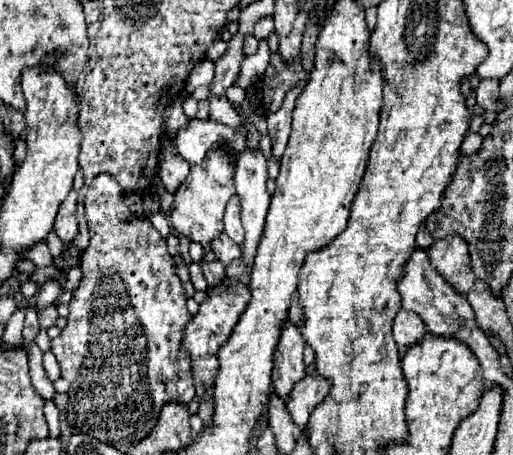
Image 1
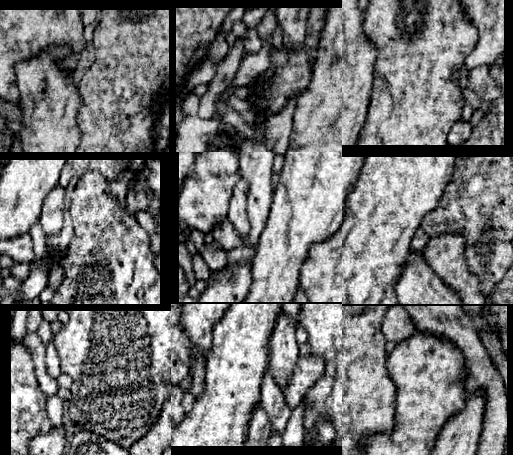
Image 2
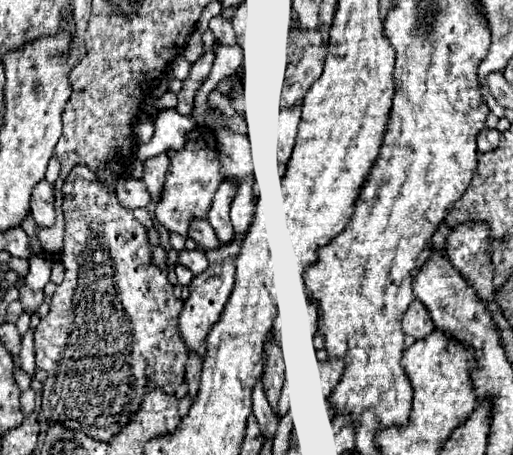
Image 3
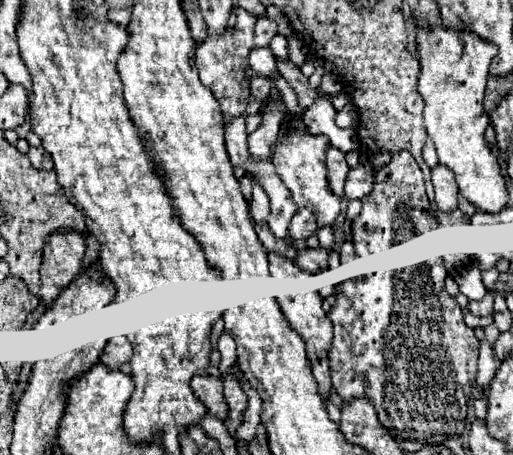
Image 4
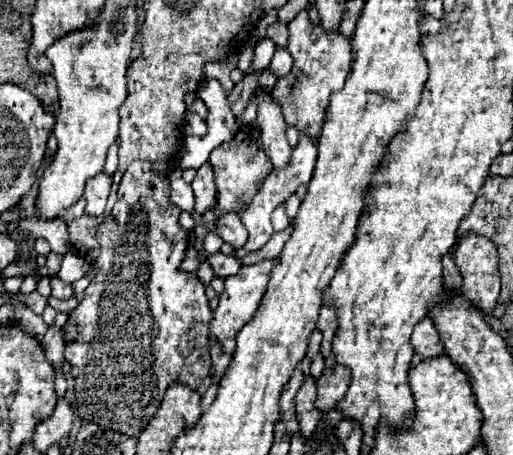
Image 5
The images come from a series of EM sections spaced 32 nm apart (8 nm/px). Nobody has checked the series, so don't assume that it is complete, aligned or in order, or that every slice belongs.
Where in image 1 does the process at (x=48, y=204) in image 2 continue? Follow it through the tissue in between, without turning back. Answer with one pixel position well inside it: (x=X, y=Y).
(x=65, y=226)

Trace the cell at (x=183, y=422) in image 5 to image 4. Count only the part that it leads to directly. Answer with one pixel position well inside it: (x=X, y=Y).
(x=359, y=425)

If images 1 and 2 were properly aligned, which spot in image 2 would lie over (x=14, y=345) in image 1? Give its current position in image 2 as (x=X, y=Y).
(x=18, y=340)

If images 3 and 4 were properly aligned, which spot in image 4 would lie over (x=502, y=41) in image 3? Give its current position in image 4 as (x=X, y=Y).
(x=7, y=53)

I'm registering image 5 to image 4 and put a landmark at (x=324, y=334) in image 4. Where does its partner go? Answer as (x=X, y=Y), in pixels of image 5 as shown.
(x=216, y=328)

